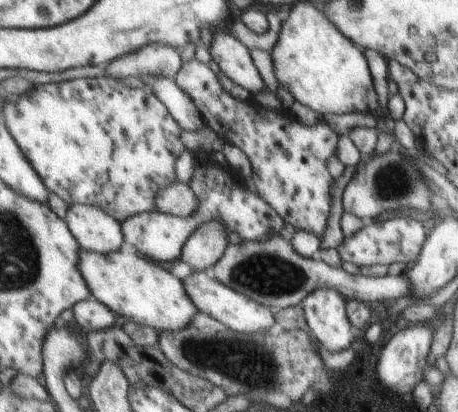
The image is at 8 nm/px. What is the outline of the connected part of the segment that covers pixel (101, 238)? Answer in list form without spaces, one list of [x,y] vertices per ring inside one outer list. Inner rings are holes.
[[[92,205],[69,206],[66,212],[66,224],[87,252],[99,254],[117,252],[124,242],[121,222]]]

